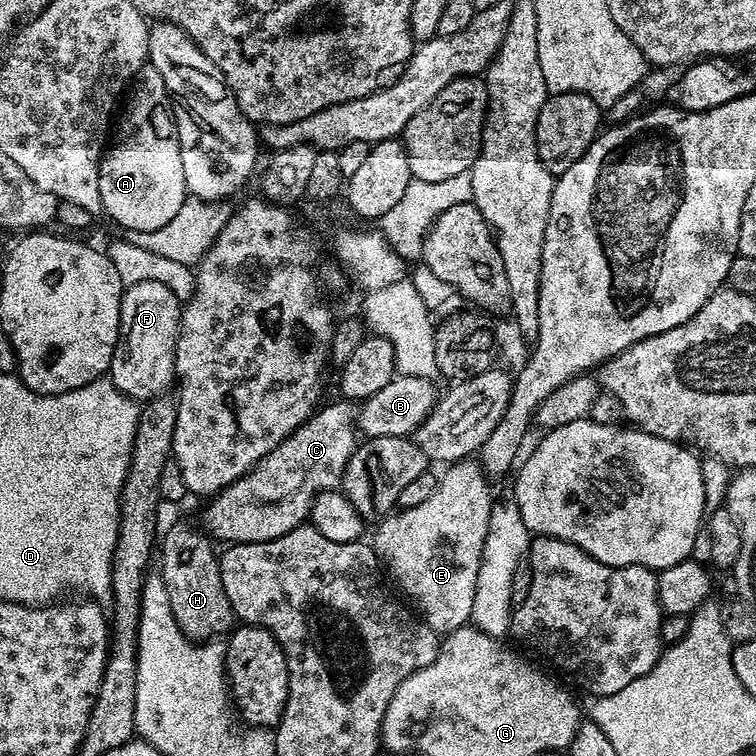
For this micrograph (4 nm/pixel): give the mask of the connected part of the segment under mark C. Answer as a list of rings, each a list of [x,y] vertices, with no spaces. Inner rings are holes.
[[[340,398],[337,401],[337,404],[325,403],[317,407],[301,428],[294,430],[282,443],[274,446],[274,450],[270,450],[268,456],[263,456],[245,476],[238,478],[207,501],[208,509],[204,512],[202,528],[213,541],[225,540],[223,543],[231,546],[282,538],[282,534],[290,534],[290,530],[300,527],[311,517],[312,503],[319,492],[330,492],[341,487],[346,466],[358,446],[358,408],[351,400]]]

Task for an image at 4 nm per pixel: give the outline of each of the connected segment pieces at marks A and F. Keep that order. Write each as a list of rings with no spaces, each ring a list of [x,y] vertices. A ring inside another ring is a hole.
[[[150,62],[140,67],[135,80],[126,92],[124,117],[119,117],[120,141],[105,151],[100,162],[100,177],[98,190],[102,194],[102,209],[116,224],[121,224],[124,230],[149,232],[158,230],[182,210],[186,197],[189,195],[186,186],[186,174],[182,170],[182,150],[178,142],[176,117],[172,115],[172,101],[166,90],[166,82],[162,82],[162,74],[154,70]]]
[[[146,281],[138,282],[137,285],[130,285],[125,287],[124,297],[120,303],[120,335],[122,337],[122,352],[125,352],[128,356],[123,354],[117,354],[112,358],[112,367],[110,369],[110,379],[118,386],[118,390],[122,390],[122,394],[126,394],[131,400],[137,402],[147,402],[152,400],[155,396],[163,396],[169,391],[168,387],[173,387],[174,373],[176,371],[176,339],[180,333],[180,313],[182,311],[182,303],[178,297],[174,296],[174,293],[168,286],[162,285],[160,282]]]

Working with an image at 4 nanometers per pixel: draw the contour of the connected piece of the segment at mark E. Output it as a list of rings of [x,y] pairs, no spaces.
[[[467,458],[453,463],[445,472],[448,473],[439,477],[434,494],[430,494],[426,502],[418,506],[400,508],[379,521],[375,525],[376,540],[374,539],[376,555],[386,565],[390,576],[392,571],[393,578],[400,583],[399,591],[404,591],[409,596],[409,601],[417,600],[420,603],[419,615],[437,634],[453,632],[465,627],[470,621],[483,543],[486,542],[494,503],[494,495],[492,496],[491,490],[488,489],[489,477],[485,476],[479,463]]]

